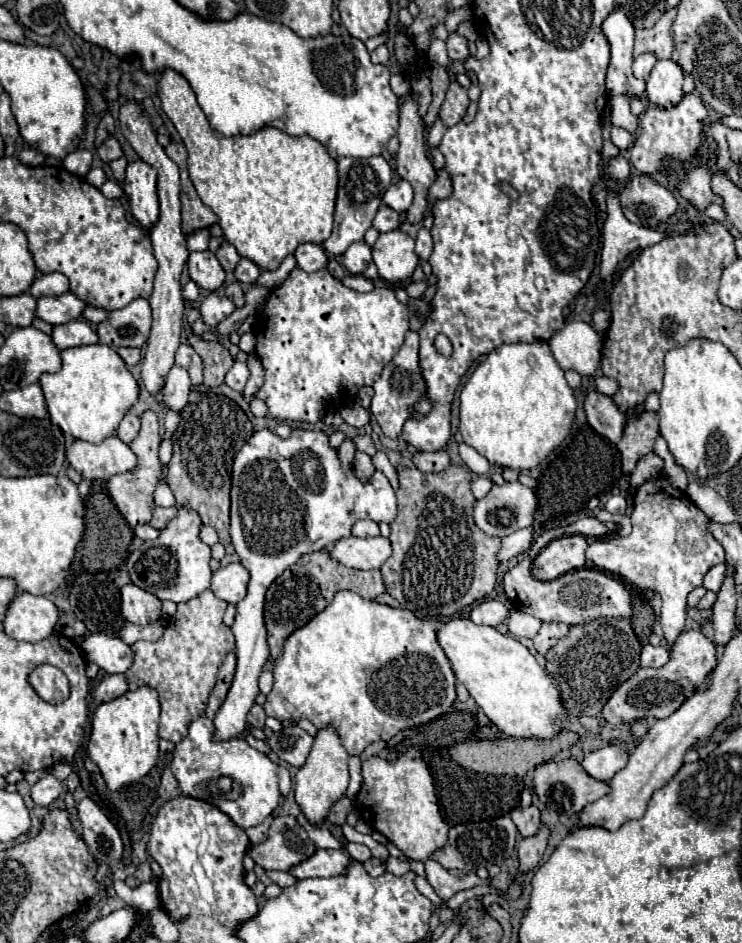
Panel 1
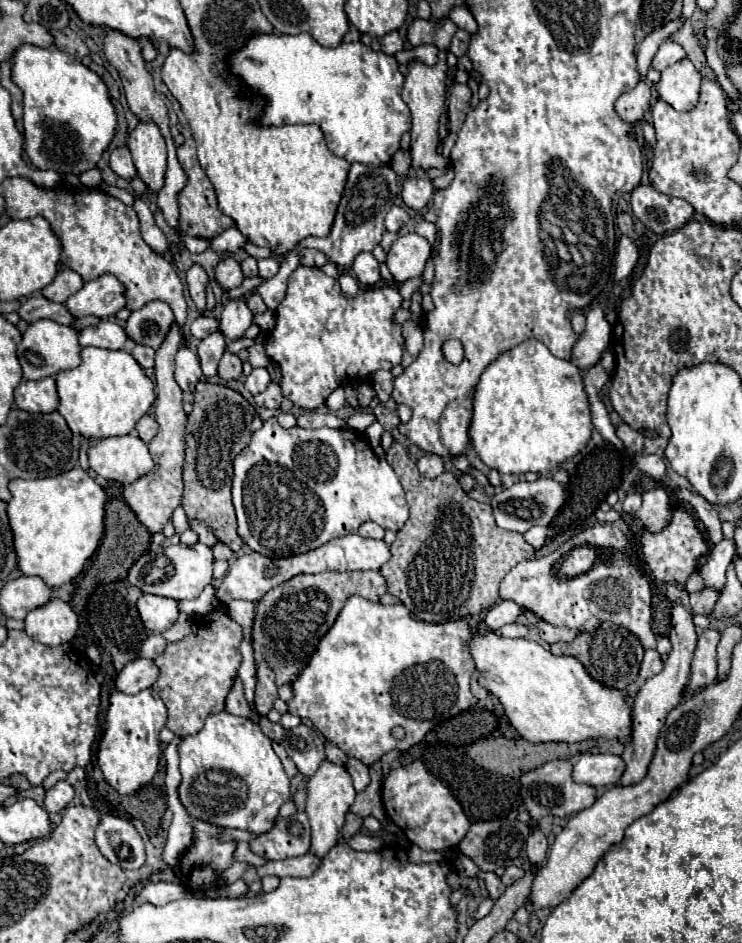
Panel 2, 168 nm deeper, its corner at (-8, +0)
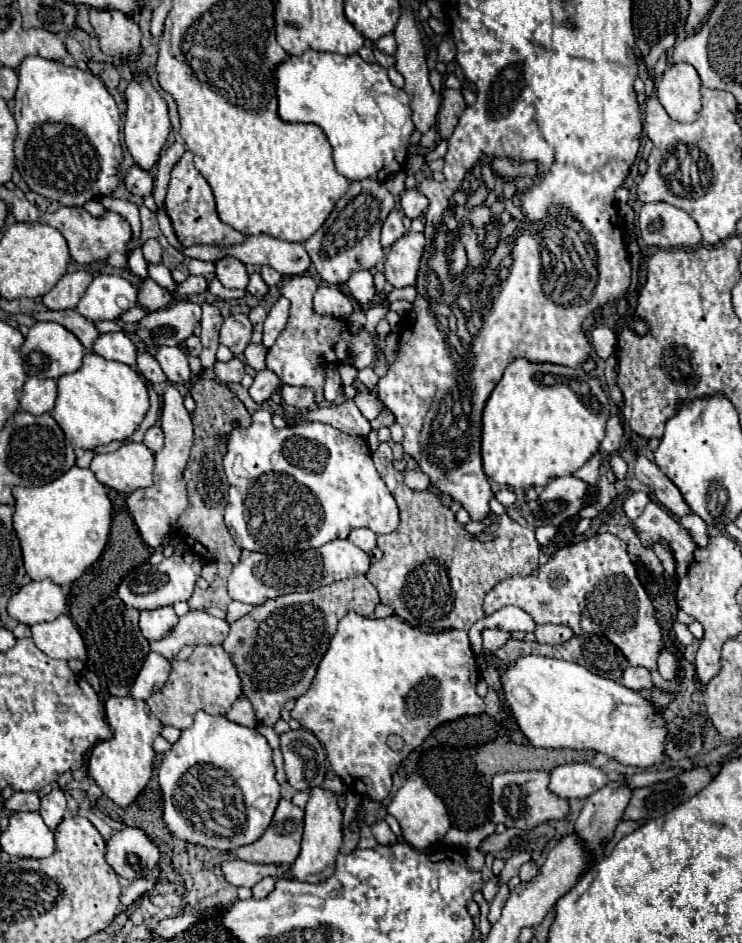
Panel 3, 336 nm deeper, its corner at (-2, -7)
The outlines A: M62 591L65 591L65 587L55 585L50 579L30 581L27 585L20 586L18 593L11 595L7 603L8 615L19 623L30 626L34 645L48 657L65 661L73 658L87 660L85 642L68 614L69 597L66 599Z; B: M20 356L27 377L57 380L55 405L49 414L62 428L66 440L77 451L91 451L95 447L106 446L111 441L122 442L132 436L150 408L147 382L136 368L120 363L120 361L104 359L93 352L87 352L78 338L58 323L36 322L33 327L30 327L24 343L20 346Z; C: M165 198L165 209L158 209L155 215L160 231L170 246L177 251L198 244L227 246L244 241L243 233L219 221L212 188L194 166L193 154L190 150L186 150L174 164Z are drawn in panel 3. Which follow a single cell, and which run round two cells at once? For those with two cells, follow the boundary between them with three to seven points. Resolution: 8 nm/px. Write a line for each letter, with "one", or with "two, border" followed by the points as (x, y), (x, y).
A: two, border (67, 613), (58, 615), (52, 620), (36, 622), (30, 626)
B: two, border (87, 352), (82, 356), (82, 361), (78, 368), (63, 374), (57, 380)
C: two, border (165, 209), (173, 231), (184, 247)

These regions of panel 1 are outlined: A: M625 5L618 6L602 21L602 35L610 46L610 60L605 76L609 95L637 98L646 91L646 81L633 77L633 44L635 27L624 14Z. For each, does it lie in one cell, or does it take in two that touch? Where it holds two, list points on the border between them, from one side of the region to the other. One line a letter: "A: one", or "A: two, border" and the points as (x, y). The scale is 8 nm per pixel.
A: one

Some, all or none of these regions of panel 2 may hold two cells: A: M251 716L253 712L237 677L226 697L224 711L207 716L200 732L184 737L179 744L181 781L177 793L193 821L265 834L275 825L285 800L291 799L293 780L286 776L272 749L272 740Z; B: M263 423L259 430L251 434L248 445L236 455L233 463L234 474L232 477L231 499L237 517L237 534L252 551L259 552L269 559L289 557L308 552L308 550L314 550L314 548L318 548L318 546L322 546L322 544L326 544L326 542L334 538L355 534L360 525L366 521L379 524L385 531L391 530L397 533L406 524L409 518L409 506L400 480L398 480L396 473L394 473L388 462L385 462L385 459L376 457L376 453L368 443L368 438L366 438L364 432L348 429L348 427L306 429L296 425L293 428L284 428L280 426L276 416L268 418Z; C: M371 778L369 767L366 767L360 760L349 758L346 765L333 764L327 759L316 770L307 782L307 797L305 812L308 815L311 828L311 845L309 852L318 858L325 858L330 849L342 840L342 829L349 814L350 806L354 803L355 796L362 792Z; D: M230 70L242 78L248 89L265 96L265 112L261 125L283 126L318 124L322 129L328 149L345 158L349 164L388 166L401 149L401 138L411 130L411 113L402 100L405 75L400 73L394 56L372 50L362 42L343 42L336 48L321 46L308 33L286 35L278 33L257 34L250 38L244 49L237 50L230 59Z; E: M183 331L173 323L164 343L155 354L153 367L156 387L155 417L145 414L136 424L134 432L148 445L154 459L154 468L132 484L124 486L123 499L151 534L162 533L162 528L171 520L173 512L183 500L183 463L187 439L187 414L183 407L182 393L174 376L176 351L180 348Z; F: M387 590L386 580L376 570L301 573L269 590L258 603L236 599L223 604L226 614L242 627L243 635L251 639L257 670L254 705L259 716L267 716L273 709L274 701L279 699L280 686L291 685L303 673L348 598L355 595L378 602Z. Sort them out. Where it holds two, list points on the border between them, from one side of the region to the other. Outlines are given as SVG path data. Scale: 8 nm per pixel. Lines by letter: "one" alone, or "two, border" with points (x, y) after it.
A: two, border (224, 711), (237, 715), (250, 719)
B: one
C: two, border (345, 766), (353, 787), (357, 792)
D: one
E: two, border (155, 417), (158, 429), (155, 436), (147, 444)
F: two, border (255, 603), (252, 620), (250, 637)

